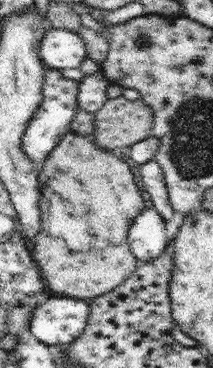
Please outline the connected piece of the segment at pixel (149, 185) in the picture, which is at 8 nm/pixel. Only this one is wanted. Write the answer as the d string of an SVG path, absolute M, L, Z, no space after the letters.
M151 160L140 165L139 170L141 173L140 182L142 183L142 187L150 194L153 201L153 208L168 223L170 239L174 239L178 231L178 225L183 222L184 217L170 203L169 191L162 168L158 166L156 161Z

